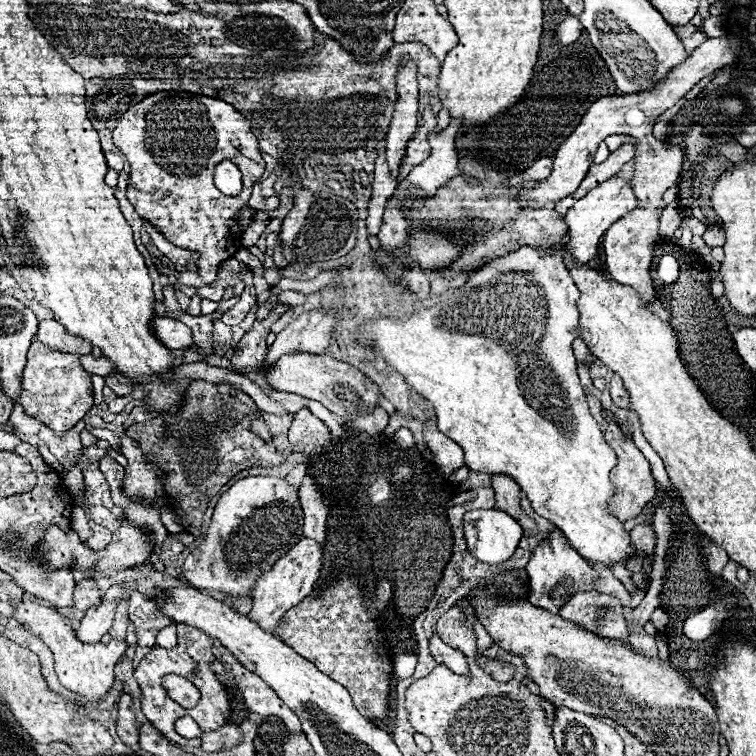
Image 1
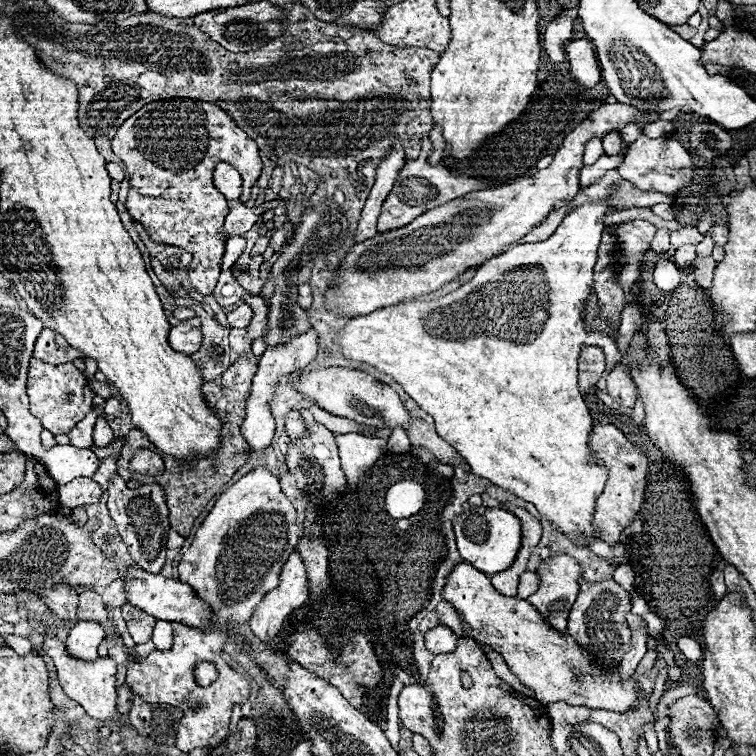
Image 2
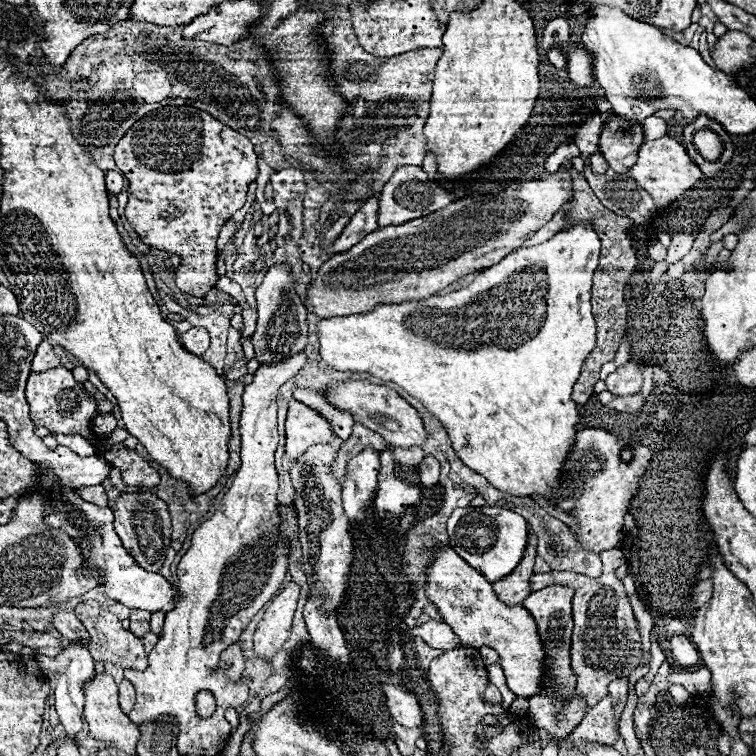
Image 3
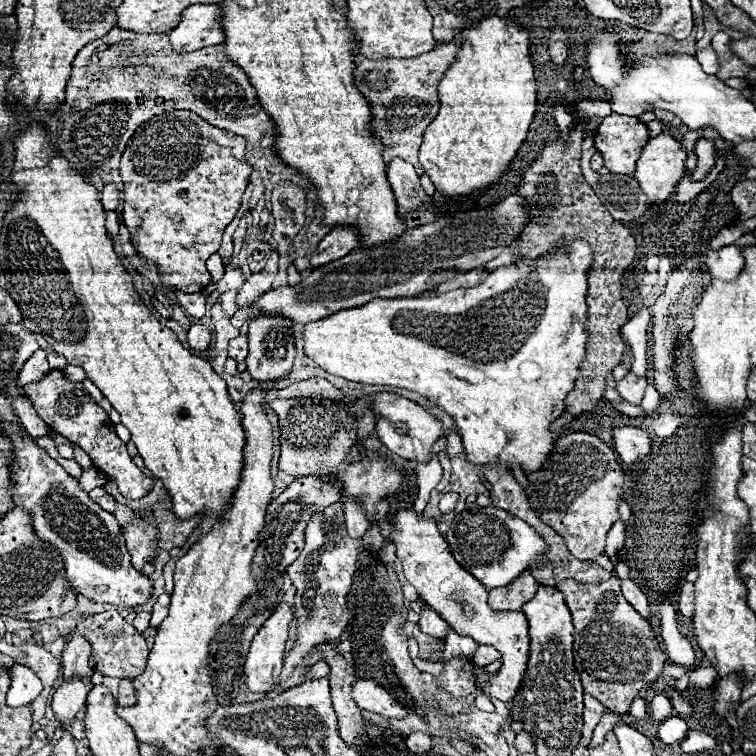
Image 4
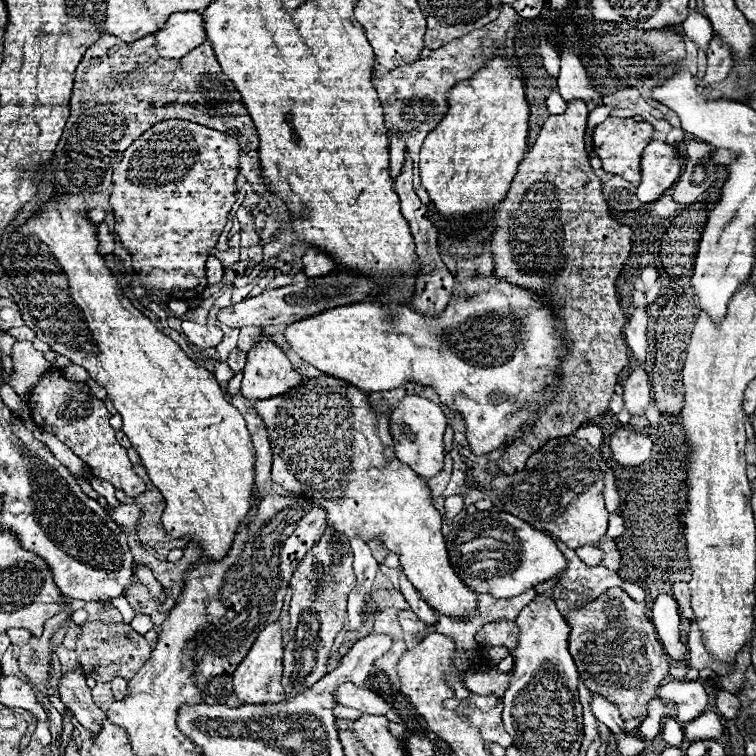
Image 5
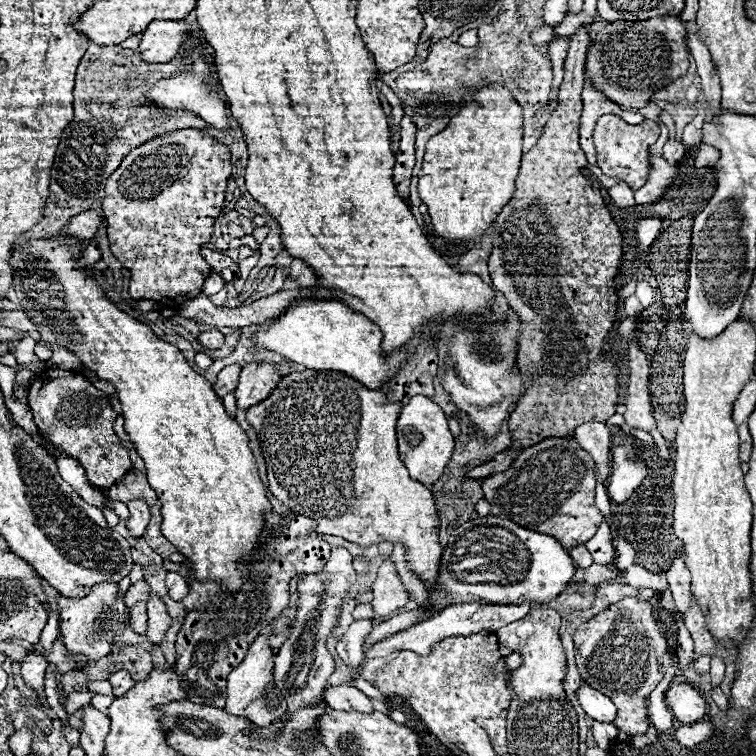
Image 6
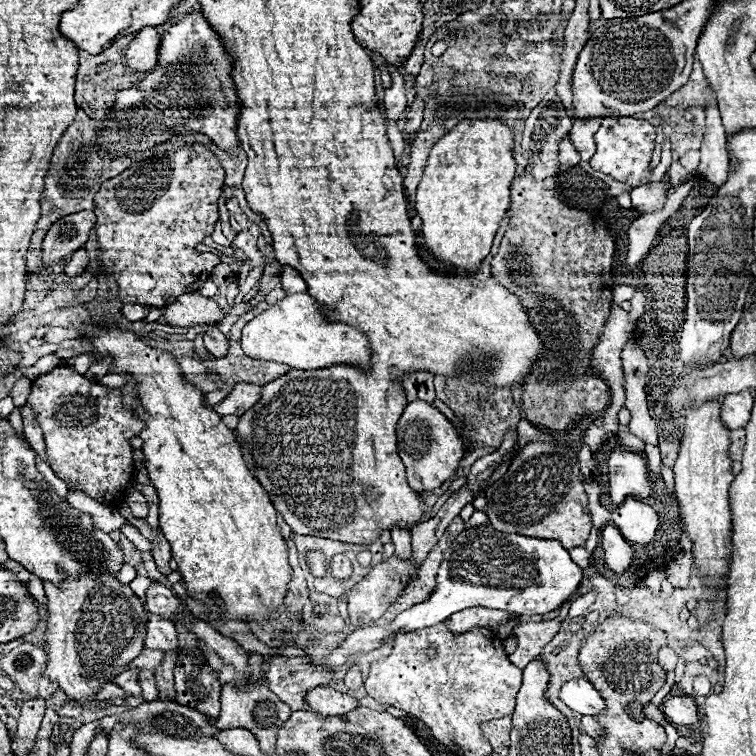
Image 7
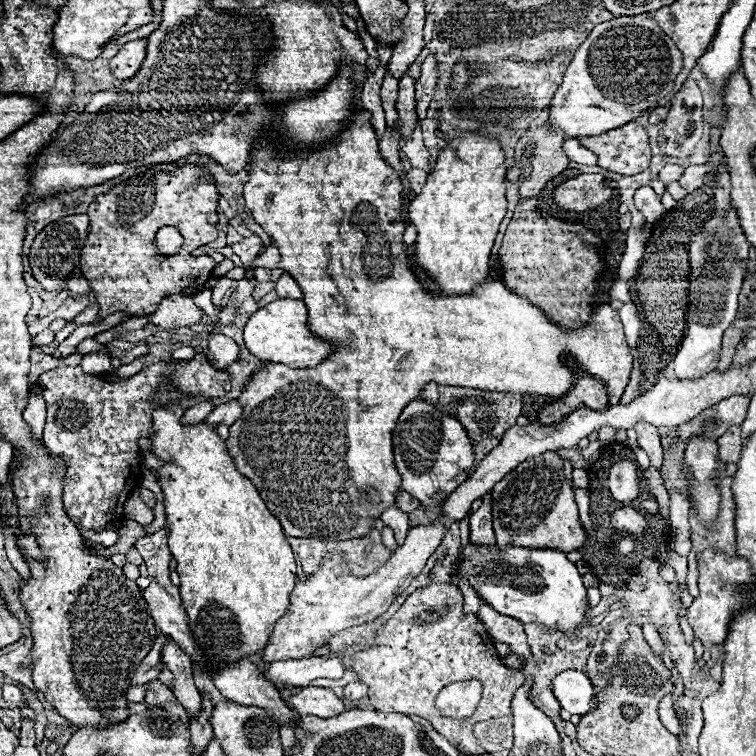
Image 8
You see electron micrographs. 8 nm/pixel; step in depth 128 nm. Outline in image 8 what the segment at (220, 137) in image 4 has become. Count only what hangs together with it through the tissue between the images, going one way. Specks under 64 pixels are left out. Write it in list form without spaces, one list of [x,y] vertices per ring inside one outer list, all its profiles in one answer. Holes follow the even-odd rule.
[[[182,166],[178,170],[174,170],[174,174],[164,174],[164,172],[156,172],[156,174],[134,174],[132,178],[124,180],[122,184],[114,186],[108,194],[100,194],[98,198],[94,198],[94,202],[90,204],[88,216],[90,216],[90,232],[82,250],[82,276],[90,282],[96,298],[98,298],[98,306],[100,306],[100,314],[96,322],[102,322],[106,316],[122,312],[130,318],[140,318],[140,316],[148,316],[152,314],[152,310],[158,308],[158,304],[172,294],[184,294],[184,296],[194,296],[198,294],[198,288],[202,290],[204,284],[210,280],[210,274],[216,266],[216,262],[212,258],[192,258],[192,250],[210,244],[218,238],[218,190],[212,184],[212,180],[208,178],[208,174],[198,168],[198,166]],[[162,226],[176,226],[182,234],[184,234],[184,248],[182,252],[178,252],[176,256],[160,256],[154,244],[154,236],[158,232],[158,228]]]

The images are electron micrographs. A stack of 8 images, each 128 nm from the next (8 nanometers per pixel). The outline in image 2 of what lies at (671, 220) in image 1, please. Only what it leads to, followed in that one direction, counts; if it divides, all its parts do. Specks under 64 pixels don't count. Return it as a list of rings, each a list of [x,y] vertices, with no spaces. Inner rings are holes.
[[[662,228],[656,232],[654,240],[652,240],[652,246],[650,246],[656,254],[664,254],[668,248],[670,248],[670,230]]]

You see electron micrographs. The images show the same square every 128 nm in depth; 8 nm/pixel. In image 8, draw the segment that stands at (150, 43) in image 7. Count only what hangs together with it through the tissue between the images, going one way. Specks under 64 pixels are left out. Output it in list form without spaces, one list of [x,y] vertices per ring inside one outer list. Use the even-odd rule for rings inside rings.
[[[146,38],[142,40],[132,40],[128,44],[124,44],[118,54],[110,60],[110,70],[118,80],[128,80],[132,78],[146,54]]]

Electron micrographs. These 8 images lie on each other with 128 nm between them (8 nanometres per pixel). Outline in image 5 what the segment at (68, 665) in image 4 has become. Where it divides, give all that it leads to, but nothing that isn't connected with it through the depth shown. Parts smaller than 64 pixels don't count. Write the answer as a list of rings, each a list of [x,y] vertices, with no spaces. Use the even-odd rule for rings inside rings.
[[[66,672],[58,684],[58,690],[62,702],[74,712],[80,726],[84,726],[94,738],[100,732],[106,714],[94,704],[82,672]]]

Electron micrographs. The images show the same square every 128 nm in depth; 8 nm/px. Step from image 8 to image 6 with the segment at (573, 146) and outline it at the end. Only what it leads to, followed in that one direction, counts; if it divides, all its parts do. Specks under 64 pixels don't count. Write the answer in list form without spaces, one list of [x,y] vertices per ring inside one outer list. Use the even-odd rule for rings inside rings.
[[[590,82],[584,84],[582,100],[584,100],[584,112],[582,112],[582,118],[580,118],[580,148],[584,150],[588,162],[596,164],[596,150],[594,150],[594,142],[592,142],[592,130],[594,130],[600,116],[616,114],[632,125],[641,123],[644,117],[632,110],[624,110],[620,106],[616,106],[604,94],[594,90],[594,86]]]

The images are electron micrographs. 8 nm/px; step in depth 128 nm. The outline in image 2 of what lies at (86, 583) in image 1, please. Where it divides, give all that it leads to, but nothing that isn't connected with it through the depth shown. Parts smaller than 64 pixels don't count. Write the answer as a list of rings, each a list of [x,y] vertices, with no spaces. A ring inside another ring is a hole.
[[[84,590],[80,594],[78,618],[80,620],[88,620],[88,622],[98,622],[104,628],[104,634],[106,636],[112,636],[114,634],[114,624],[108,618],[108,612],[104,608],[104,602],[102,602],[100,594],[96,594],[94,590]]]

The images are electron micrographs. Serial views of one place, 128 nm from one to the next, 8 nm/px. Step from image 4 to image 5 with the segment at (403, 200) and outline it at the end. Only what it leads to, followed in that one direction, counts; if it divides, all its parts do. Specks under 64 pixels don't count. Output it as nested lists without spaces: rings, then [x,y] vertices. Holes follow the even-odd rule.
[[[392,132],[390,134],[390,174],[392,178],[398,176],[402,166],[404,166],[404,140],[400,138],[400,134]]]

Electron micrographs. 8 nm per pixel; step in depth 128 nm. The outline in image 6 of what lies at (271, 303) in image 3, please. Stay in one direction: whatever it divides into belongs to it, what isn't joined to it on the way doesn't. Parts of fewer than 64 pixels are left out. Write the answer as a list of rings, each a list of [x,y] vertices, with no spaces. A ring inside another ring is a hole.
[[[254,362],[246,364],[240,372],[240,382],[234,390],[236,406],[242,410],[248,410],[248,406],[254,406],[268,398],[282,376],[274,370],[274,364],[268,362]]]

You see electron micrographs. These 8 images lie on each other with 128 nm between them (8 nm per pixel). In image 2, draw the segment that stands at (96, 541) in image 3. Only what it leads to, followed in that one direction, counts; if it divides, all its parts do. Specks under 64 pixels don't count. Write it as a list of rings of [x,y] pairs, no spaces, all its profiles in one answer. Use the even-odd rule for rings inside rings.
[[[128,566],[126,568],[126,578],[124,582],[124,590],[126,590],[126,602],[152,614],[158,620],[168,620],[168,622],[184,622],[188,626],[198,626],[198,628],[206,628],[216,616],[214,612],[200,600],[196,598],[194,590],[186,584],[182,584],[180,580],[174,578],[164,578],[162,574],[150,574],[144,572],[142,568],[136,566]]]

